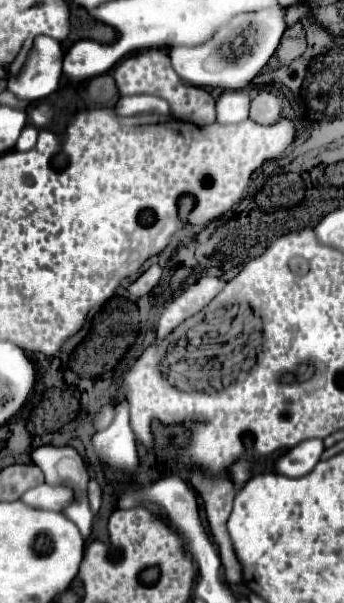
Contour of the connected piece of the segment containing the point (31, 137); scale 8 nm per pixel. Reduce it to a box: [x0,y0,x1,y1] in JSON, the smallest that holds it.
[16,125,39,151]

